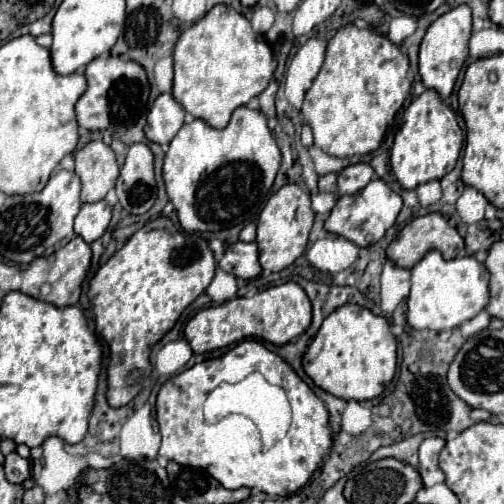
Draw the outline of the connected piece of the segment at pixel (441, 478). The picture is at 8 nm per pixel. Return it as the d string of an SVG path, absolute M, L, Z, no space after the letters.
M427 438L419 446L419 474L425 486L435 486L445 482L445 474L439 468L439 454L445 446L443 438Z

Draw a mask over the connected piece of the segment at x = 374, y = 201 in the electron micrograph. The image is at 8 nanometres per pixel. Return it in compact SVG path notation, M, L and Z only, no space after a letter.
M371 180L361 192L353 194L353 196L341 196L329 216L329 220L325 222L325 228L333 234L339 234L351 242L355 242L357 246L365 248L371 246L375 242L379 242L385 232L395 224L399 212L401 212L403 200L401 196L397 196L383 180Z

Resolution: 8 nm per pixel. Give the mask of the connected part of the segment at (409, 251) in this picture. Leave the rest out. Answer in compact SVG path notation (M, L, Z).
M433 212L427 216L415 218L397 234L397 238L387 248L387 260L391 260L395 266L411 270L431 250L439 250L445 260L451 260L451 258L457 258L459 254L463 254L463 248L465 248L465 242L457 234L457 230L453 226L449 226L449 222L439 212Z

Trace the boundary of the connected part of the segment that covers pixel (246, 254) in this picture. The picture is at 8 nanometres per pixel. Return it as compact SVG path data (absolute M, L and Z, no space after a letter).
M235 242L225 250L225 256L219 262L219 268L243 278L251 280L261 274L261 266L257 260L257 244L255 242Z

